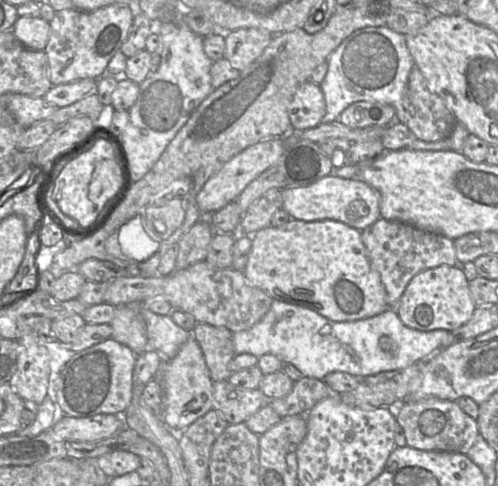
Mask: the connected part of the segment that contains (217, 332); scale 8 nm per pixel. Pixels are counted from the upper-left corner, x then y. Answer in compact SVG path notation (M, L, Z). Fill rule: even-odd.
M196 323L191 333L202 349L212 380L228 380L231 375L229 363L236 355L233 333L206 323Z

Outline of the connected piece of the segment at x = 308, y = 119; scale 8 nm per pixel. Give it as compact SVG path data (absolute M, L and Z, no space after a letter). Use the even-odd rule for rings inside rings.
M311 80L296 91L289 105L291 130L304 131L322 123L326 103L321 87Z

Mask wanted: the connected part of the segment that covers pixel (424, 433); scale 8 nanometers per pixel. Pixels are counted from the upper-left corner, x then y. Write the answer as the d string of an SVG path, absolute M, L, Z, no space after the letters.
M440 399L404 400L393 408L396 408L398 424L404 429L407 446L412 448L466 454L480 433L477 421L466 414L456 401Z

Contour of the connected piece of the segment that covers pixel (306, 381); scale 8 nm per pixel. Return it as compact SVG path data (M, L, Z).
M303 376L297 380L289 394L267 403L281 417L304 415L320 400L333 394L324 380Z

